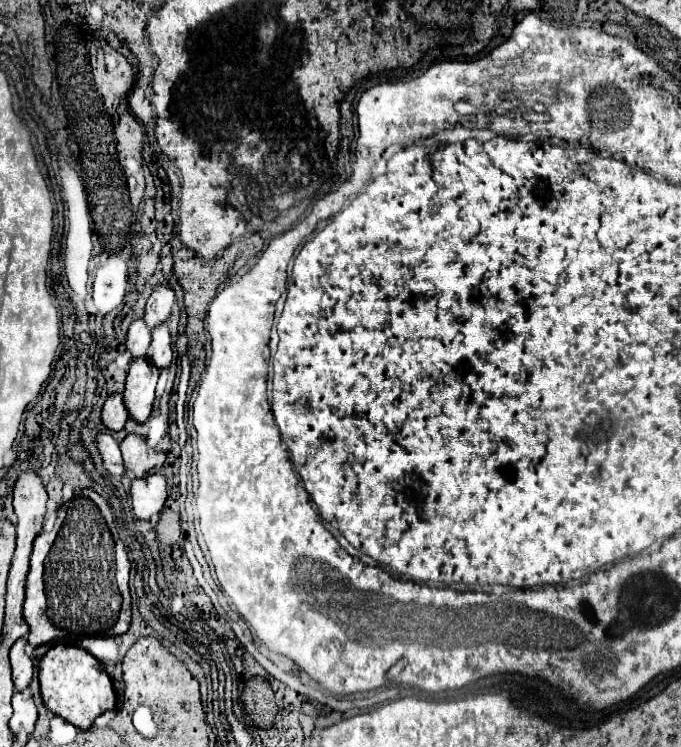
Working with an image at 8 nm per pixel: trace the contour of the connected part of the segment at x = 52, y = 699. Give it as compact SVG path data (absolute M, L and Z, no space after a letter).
M54 645L40 661L40 693L44 705L64 721L86 731L94 725L94 719L104 711L116 709L116 691L110 675L104 671L102 663L74 645Z

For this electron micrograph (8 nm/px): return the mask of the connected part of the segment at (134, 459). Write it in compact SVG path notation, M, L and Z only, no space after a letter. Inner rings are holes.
M128 433L126 439L120 443L120 449L122 449L126 469L134 477L144 477L144 475L156 473L166 461L166 453L150 447L146 443L146 437L142 437L142 435Z

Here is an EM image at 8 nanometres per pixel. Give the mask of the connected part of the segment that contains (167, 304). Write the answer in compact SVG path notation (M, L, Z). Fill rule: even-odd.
M158 285L154 287L148 303L146 303L146 311L144 311L144 319L150 327L156 327L158 323L162 323L168 315L170 309L174 305L174 291L168 285Z

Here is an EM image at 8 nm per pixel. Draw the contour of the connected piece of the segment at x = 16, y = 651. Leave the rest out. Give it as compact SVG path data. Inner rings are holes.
M20 637L12 649L10 649L10 663L12 663L12 679L14 679L14 687L18 691L24 691L30 681L32 681L32 673L34 673L34 663L32 657L26 651L28 647L28 639Z

